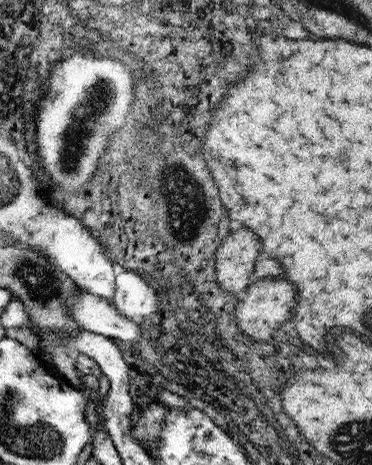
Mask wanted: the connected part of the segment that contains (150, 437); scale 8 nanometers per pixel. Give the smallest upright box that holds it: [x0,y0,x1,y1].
[135,397,169,446]

